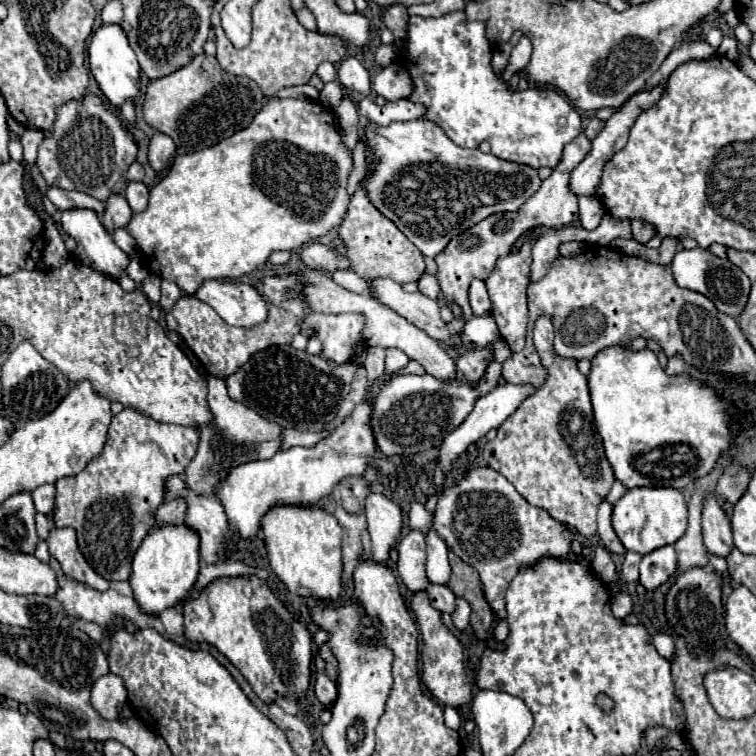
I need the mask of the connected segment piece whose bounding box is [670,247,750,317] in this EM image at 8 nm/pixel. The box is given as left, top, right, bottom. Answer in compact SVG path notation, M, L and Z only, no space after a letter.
M682 249L674 255L672 263L670 263L670 269L674 273L674 279L680 287L684 289L692 289L692 291L698 291L702 295L706 295L718 311L730 315L730 317L738 317L748 301L748 291L750 291L750 279L736 267L732 265L730 261L724 261L716 255L712 255L710 251L706 249Z

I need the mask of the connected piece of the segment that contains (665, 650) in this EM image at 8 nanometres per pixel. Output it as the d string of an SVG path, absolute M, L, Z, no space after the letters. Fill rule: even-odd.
M656 633L656 635L652 637L652 643L654 643L656 651L658 651L664 659L668 659L668 661L674 659L674 655L676 655L676 647L674 647L674 639L672 639L670 635Z

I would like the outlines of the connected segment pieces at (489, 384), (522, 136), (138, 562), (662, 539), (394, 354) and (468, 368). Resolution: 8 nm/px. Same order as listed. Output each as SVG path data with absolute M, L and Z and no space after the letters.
M490 361L486 369L486 379L478 385L468 385L464 381L444 383L432 375L398 375L380 387L372 401L372 431L376 439L376 449L384 457L396 455L416 455L442 443L444 435L452 433L472 411L478 397L486 395L500 381L502 365Z
M454 11L454 13L442 15L442 17L438 17L438 19L434 19L434 17L410 17L410 21L408 21L406 57L402 57L402 63L404 63L404 67L408 69L408 73L410 73L410 77L412 77L412 85L414 85L414 91L412 91L410 99L412 99L414 103L426 105L428 111L426 111L426 115L424 115L422 119L430 119L430 121L438 123L438 125L446 131L446 135L448 135L456 145L460 145L460 147L478 147L482 141L488 141L488 143L492 145L492 153L494 153L496 157L500 157L500 159L514 161L514 163L524 163L524 165L530 165L530 167L534 167L534 169L540 169L540 167L556 167L556 163L560 163L560 155L562 155L564 145L570 143L572 139L576 139L576 135L580 135L580 131L582 131L582 121L580 121L578 111L576 111L560 93L556 93L556 91L552 91L552 89L526 89L526 91L522 91L522 93L510 91L508 85L506 85L500 77L496 77L494 71L492 71L492 65L490 65L490 61L492 61L492 47L490 47L490 43L488 43L488 39L486 39L486 33L484 33L484 31L486 31L484 23L480 23L480 21L466 21L466 13L464 13L464 11Z
M164 525L148 531L144 543L138 547L132 559L130 587L138 607L148 615L160 615L164 609L174 607L178 601L190 597L198 579L198 535L186 525Z
M636 487L626 491L624 497L614 505L612 527L622 545L626 547L626 551L646 555L658 547L676 543L686 531L686 517L688 517L688 507L682 491L672 487L660 487L660 489Z
M386 349L386 373L384 373L384 377L402 369L406 363L408 363L408 355L404 355L400 349Z
M476 347L474 351L458 357L456 365L458 365L458 369L462 371L462 375L464 375L464 379L466 379L468 383L476 383L476 381L482 377L484 367L486 367L486 363L488 363L490 359L492 359L492 351L490 351L490 349Z

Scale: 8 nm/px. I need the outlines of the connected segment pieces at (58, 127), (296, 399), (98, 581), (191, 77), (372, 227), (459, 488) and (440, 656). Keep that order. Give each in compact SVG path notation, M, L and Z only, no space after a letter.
M86 95L80 101L70 101L64 107L58 109L58 117L54 123L54 131L50 137L46 137L40 143L38 149L38 169L44 175L46 183L50 187L60 187L60 189L68 189L68 191L80 191L86 193L94 199L106 201L110 195L114 193L122 193L126 189L126 171L128 167L136 161L136 143L134 137L122 127L120 119L110 113L104 103L100 101L100 97L96 95Z
M290 345L268 347L252 355L234 375L226 379L230 399L244 403L246 407L260 413L264 419L274 421L282 427L294 427L298 431L320 431L330 423L350 393L354 373L354 363L334 365L320 355L308 355Z
M52 529L46 543L50 547L50 555L60 563L64 575L76 579L78 583L88 583L88 587L96 591L106 591L110 587L110 583L104 577L100 577L78 551L74 529Z
M202 53L172 75L150 81L144 101L144 119L156 131L170 135L178 153L192 153L212 147L248 127L262 105L264 95L252 79L226 73L216 57Z
M364 179L358 183L356 193L352 195L348 215L338 229L338 237L348 249L346 255L352 261L356 275L360 275L364 279L388 277L402 285L402 283L418 281L424 275L424 269L426 269L424 255L420 253L418 247L414 247L406 239L406 235L388 217L380 215L380 211L376 211L376 207L372 207L372 203L364 191Z
M492 467L470 469L460 481L440 493L434 511L434 529L464 563L478 571L484 597L498 619L506 619L504 593L516 573L536 565L542 557L566 559L576 535L574 529L552 519L548 511L532 507L514 485Z
M424 591L414 593L410 601L412 613L416 617L416 623L420 627L422 639L424 639L424 649L422 649L422 681L428 687L428 691L446 707L464 707L472 701L472 691L466 685L466 675L464 675L464 653L460 641L444 627L440 619L440 611L436 611L428 595Z

